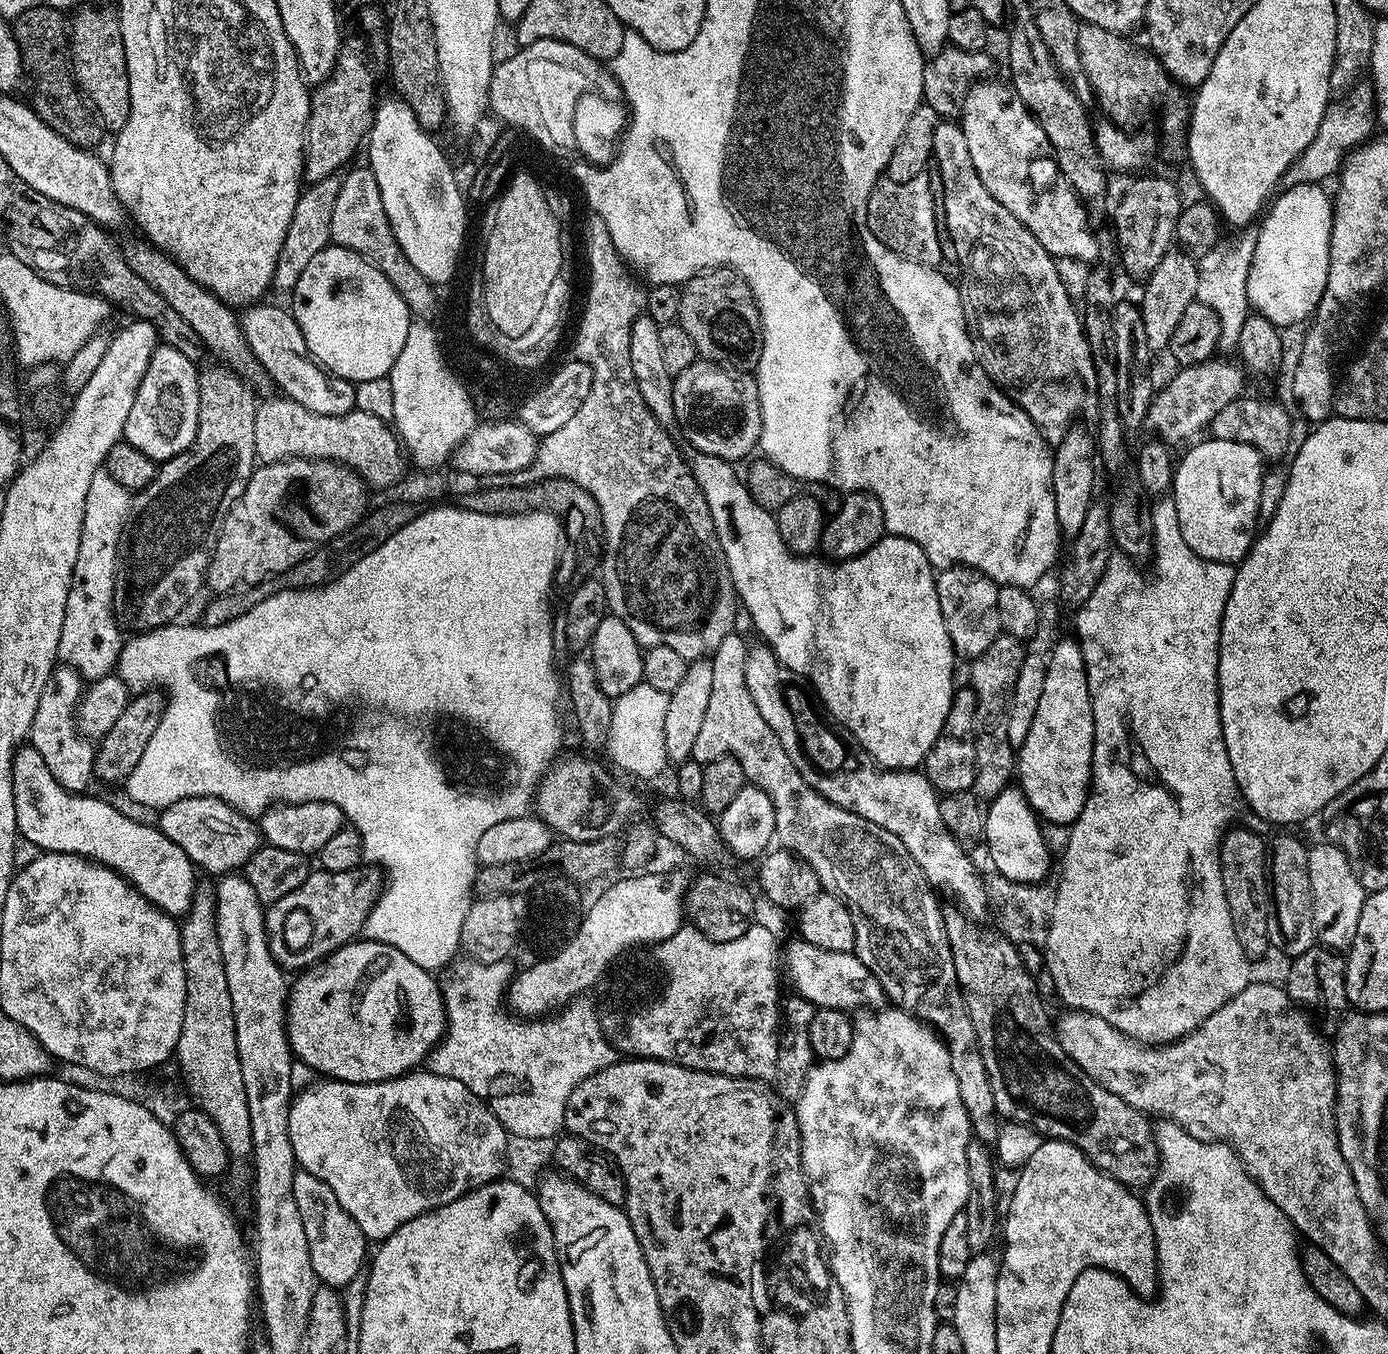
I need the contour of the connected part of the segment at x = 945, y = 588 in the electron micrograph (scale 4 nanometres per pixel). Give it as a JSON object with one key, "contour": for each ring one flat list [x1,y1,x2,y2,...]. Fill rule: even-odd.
{"contour":[[948,566,936,577,938,602,942,606,942,618,946,626,946,634,950,634,952,648,957,657,965,661,977,660,1002,634,998,618,998,594,1000,588,997,581,990,579,976,568]]}

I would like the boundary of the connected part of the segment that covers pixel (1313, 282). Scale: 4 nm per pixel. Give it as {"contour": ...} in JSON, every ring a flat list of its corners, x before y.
{"contour":[[1319,183,1315,184,1295,184,1292,188,1284,188,1281,196,1272,204,1272,209,1264,216,1264,221,1259,221,1260,233,1258,234,1258,242,1254,248,1254,258,1250,262,1250,274,1246,282,1246,290,1248,291,1248,303,1254,309,1255,315,1264,316,1271,324,1275,324,1281,330,1288,330,1291,324,1300,324,1309,319,1315,313,1316,307,1320,304,1322,294,1326,290,1326,278,1328,277,1328,267,1330,266,1330,238,1332,237,1332,210,1334,200,1331,195,1328,196,1323,192]]}

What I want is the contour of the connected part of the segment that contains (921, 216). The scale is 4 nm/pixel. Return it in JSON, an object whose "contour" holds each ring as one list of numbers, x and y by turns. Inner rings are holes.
{"contour":[[927,175,910,178,908,182,887,178,877,180,868,193,866,215,874,238,878,238,878,242,886,245,891,252,927,268,935,268,941,263,942,246,938,246,938,230,934,230,934,202,930,198]]}

